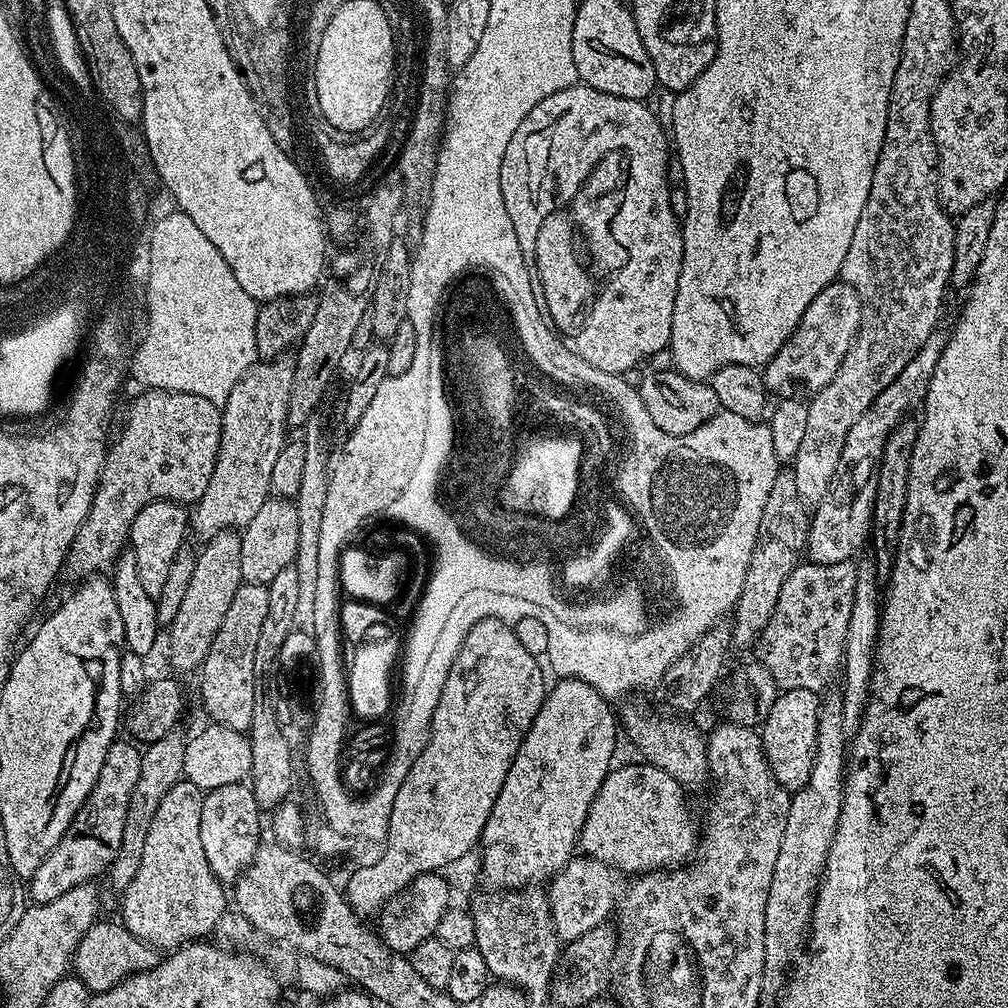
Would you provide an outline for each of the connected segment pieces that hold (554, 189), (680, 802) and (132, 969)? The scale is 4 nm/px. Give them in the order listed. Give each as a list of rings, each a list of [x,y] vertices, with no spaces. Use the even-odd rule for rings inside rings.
[[[583,82],[566,90],[558,90],[550,94],[550,98],[542,98],[542,102],[538,102],[538,106],[534,106],[534,110],[522,118],[518,130],[514,130],[506,146],[506,154],[502,154],[500,167],[502,202],[506,202],[506,214],[510,214],[510,222],[514,222],[514,234],[518,238],[522,257],[532,273],[533,290],[541,314],[547,317],[555,333],[571,352],[578,354],[578,358],[586,358],[590,366],[598,366],[598,370],[617,377],[631,368],[640,368],[643,360],[658,355],[663,348],[665,351],[671,345],[674,298],[678,294],[678,274],[682,270],[684,253],[682,224],[678,212],[672,209],[672,196],[668,193],[670,136],[665,125],[664,128],[660,125],[659,118],[648,106],[643,100],[618,98],[602,90],[594,90]]]
[[[637,763],[616,766],[609,771],[586,814],[578,841],[579,851],[598,862],[611,864],[621,874],[658,872],[687,865],[698,851],[698,824],[692,821],[689,797],[684,787],[658,766]]]
[[[103,920],[92,924],[90,930],[86,930],[82,942],[78,942],[78,950],[72,955],[71,971],[92,994],[118,986],[118,982],[130,978],[135,972],[149,972],[162,959],[157,949],[144,940],[139,940],[123,923],[111,924],[110,921]]]

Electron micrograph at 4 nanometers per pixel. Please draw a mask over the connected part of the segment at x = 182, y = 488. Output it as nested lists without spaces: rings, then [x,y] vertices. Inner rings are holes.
[[[161,388],[141,393],[128,408],[128,417],[124,420],[120,437],[111,441],[100,471],[100,485],[92,496],[90,510],[64,559],[63,575],[68,575],[75,582],[107,573],[115,565],[120,553],[125,551],[130,526],[134,518],[138,518],[138,510],[142,510],[142,506],[155,500],[192,506],[202,498],[202,494],[206,494],[206,486],[210,486],[210,474],[214,474],[214,462],[222,442],[221,405],[198,398],[198,394],[167,392]]]

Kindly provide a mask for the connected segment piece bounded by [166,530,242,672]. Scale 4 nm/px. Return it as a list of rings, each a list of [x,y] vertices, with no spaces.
[[[239,531],[219,532],[201,548],[204,549],[196,552],[194,575],[190,577],[190,586],[186,586],[182,606],[166,632],[168,660],[180,672],[199,669],[204,663],[214,642],[214,634],[218,634],[218,626],[222,626],[222,618],[226,618],[230,601],[234,594],[238,594],[242,583],[242,542]]]

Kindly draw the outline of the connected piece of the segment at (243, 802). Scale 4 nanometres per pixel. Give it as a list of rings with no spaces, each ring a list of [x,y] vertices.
[[[247,783],[218,786],[205,791],[200,811],[202,850],[206,850],[206,862],[210,862],[210,870],[214,870],[220,881],[236,881],[256,856],[256,850],[262,843],[260,815],[260,803]]]

